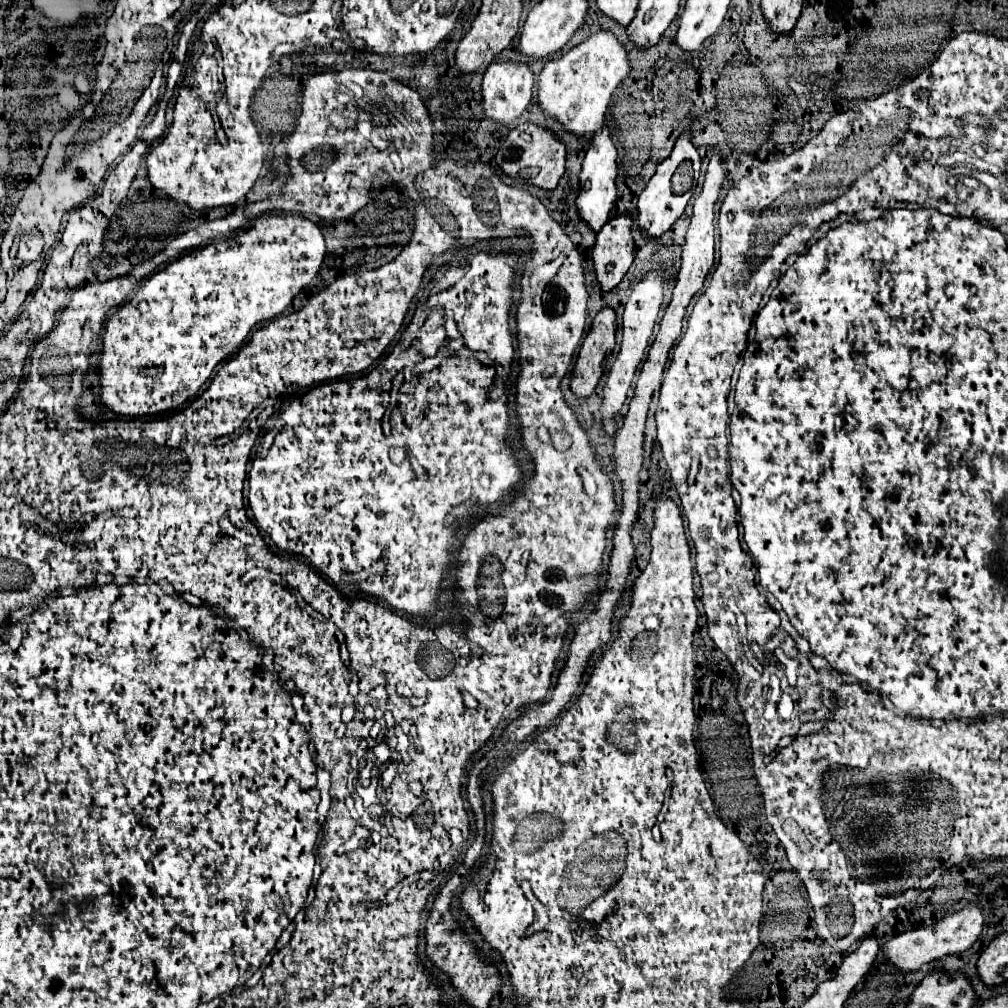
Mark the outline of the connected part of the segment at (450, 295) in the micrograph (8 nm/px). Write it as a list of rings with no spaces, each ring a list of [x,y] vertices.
[[[476,255],[470,269],[462,279],[456,281],[456,285],[428,299],[428,305],[440,305],[440,309],[454,311],[454,321],[458,325],[460,339],[448,339],[454,345],[451,351],[457,352],[464,345],[472,351],[484,351],[490,359],[494,359],[494,363],[500,363],[502,367],[510,366],[515,350],[512,349],[512,337],[508,331],[508,313],[514,293],[516,261],[516,255]]]

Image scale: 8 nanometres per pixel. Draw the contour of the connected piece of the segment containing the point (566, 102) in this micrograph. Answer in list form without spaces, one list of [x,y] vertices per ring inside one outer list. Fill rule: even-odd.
[[[598,31],[564,57],[548,61],[538,77],[538,105],[542,113],[590,145],[594,133],[604,127],[604,113],[612,91],[630,71],[626,55],[626,47],[610,31]]]

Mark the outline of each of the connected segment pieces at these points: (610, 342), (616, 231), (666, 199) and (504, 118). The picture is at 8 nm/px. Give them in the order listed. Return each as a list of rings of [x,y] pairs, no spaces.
[[[602,309],[594,323],[590,333],[586,335],[574,373],[570,377],[570,389],[576,397],[590,397],[602,377],[606,357],[614,349],[614,335],[616,335],[616,315],[612,309]]]
[[[620,215],[608,221],[604,229],[596,237],[596,245],[592,247],[592,261],[594,261],[594,273],[596,273],[596,283],[600,291],[612,291],[628,273],[632,261],[634,261],[634,241],[632,241],[632,217],[630,215]]]
[[[688,133],[680,135],[680,139],[678,139],[676,145],[674,145],[672,155],[670,155],[668,159],[664,159],[664,161],[658,165],[654,177],[648,181],[646,189],[640,193],[640,199],[638,199],[638,217],[636,217],[636,219],[638,219],[638,227],[640,227],[650,239],[658,239],[662,233],[666,233],[666,231],[674,225],[674,221],[676,221],[678,217],[682,217],[682,213],[684,213],[684,209],[686,209],[686,203],[688,203],[688,199],[692,197],[692,191],[688,191],[688,193],[684,193],[684,195],[674,195],[672,189],[670,189],[670,179],[672,179],[674,171],[678,169],[678,165],[684,163],[684,161],[690,161],[690,163],[692,163],[694,173],[700,171],[700,155],[698,155],[696,147],[690,143],[690,135],[688,135]]]
[[[492,63],[488,67],[488,71],[484,73],[484,81],[482,81],[482,113],[484,117],[502,123],[502,125],[510,125],[514,119],[518,119],[530,99],[532,99],[532,85],[534,85],[534,75],[530,71],[530,67],[526,65],[514,65],[514,63]]]

